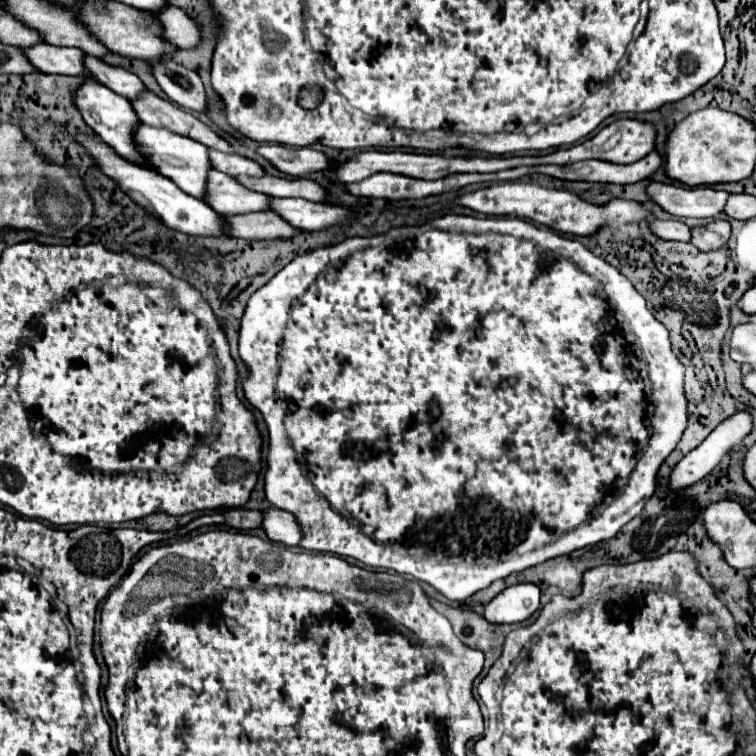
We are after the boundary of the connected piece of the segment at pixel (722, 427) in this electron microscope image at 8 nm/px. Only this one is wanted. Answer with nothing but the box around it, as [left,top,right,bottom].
[669,412,751,492]

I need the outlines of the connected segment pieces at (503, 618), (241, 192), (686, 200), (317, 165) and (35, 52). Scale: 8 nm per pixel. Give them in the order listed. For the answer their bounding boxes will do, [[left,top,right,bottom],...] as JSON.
[[483,584,541,624],[203,170,269,214],[647,182,729,218],[257,144,329,178],[21,44,87,76]]

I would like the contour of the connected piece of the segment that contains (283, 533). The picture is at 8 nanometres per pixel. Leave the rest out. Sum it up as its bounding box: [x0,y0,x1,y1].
[261,508,301,546]

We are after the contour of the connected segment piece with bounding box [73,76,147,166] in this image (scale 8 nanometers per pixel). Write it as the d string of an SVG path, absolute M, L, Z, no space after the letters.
M85 78L85 82L81 84L81 88L77 88L73 92L73 102L77 106L77 110L81 112L85 124L97 134L101 136L101 140L105 140L107 144L113 144L113 148L117 148L117 152L121 152L121 156L125 156L127 160L139 162L141 166L147 166L145 160L141 160L141 156L137 156L137 150L133 148L133 128L137 126L137 114L131 108L131 102L125 100L123 96L117 96L113 90L101 86L97 80L93 78Z

